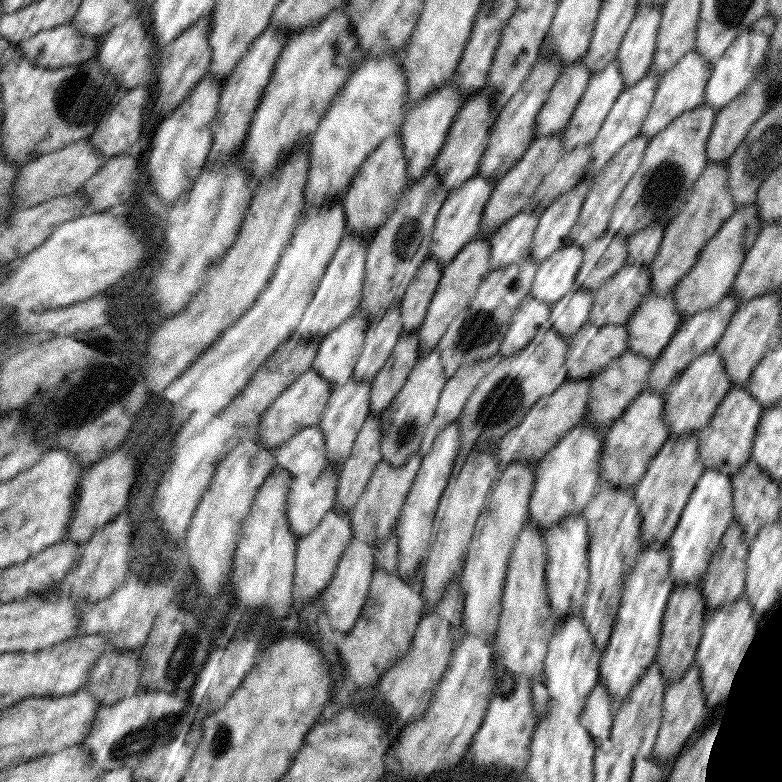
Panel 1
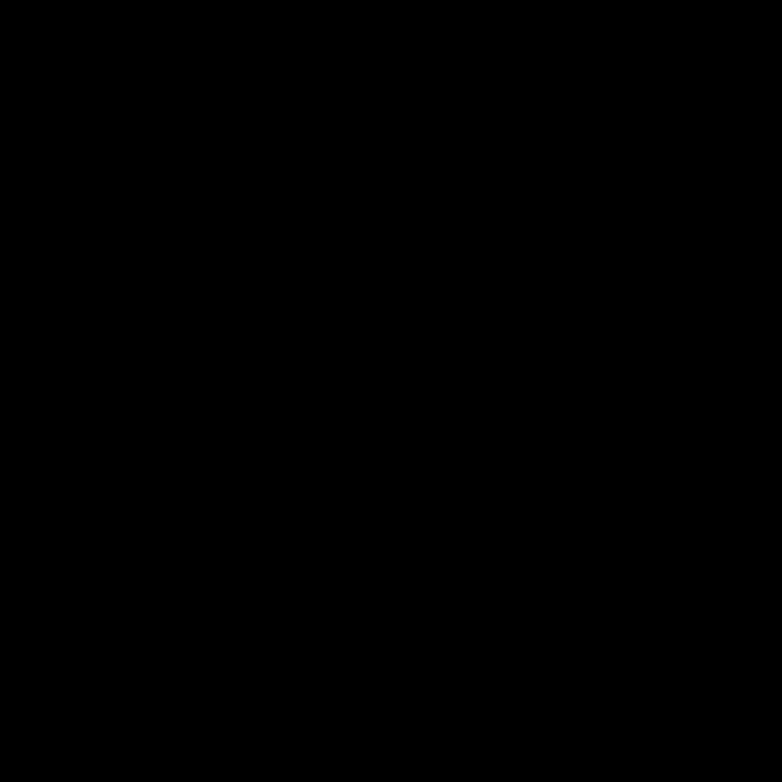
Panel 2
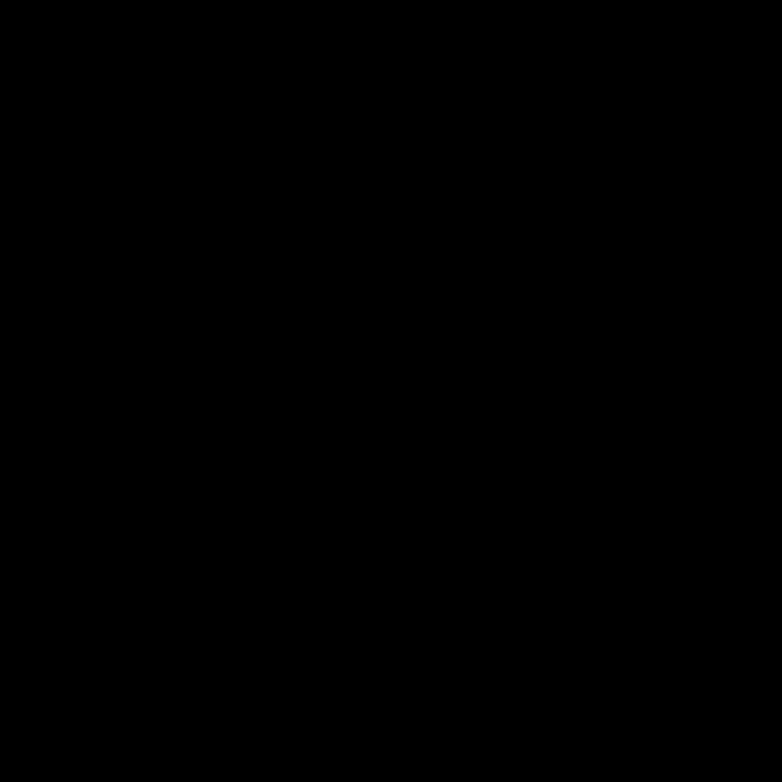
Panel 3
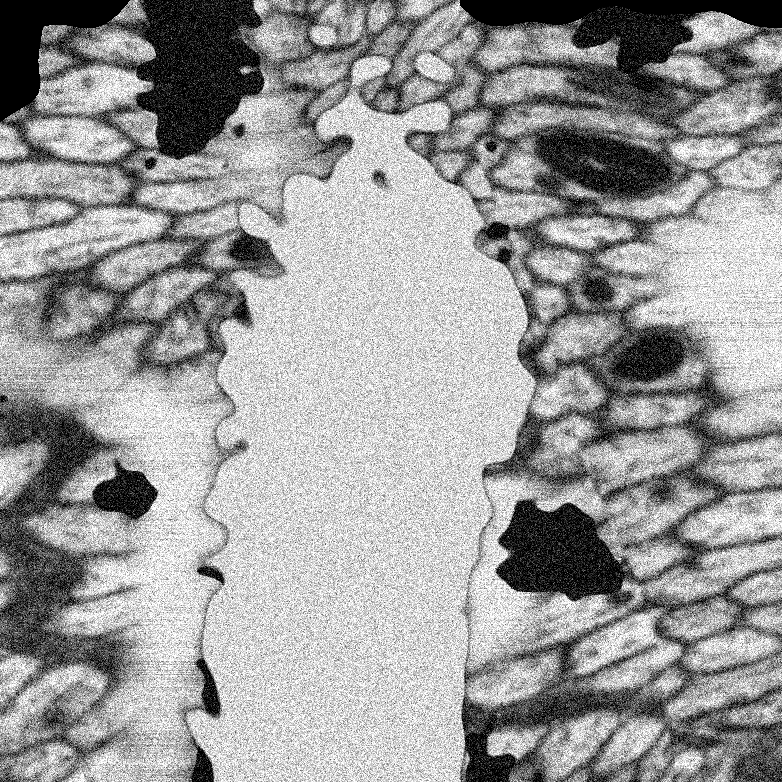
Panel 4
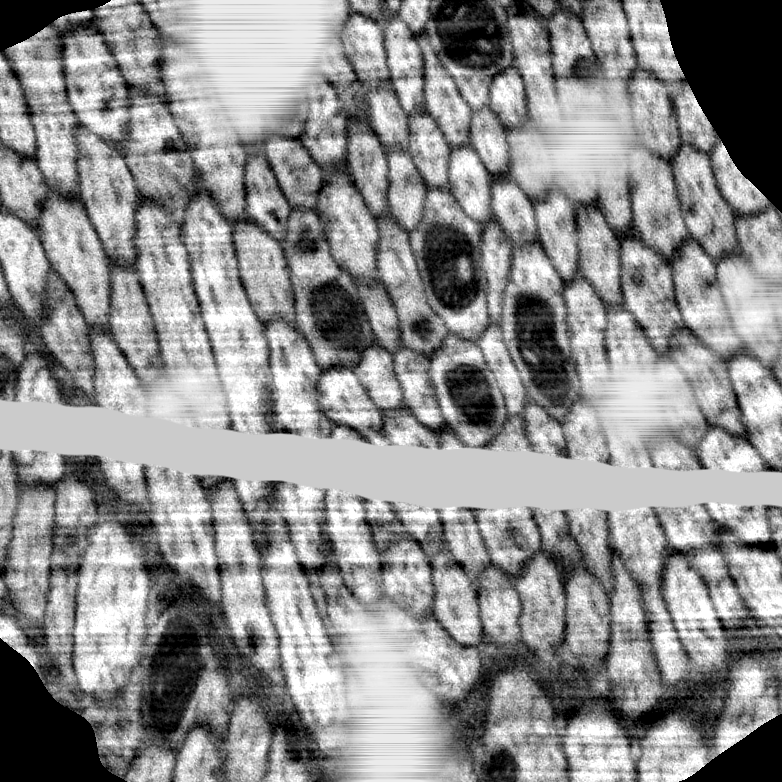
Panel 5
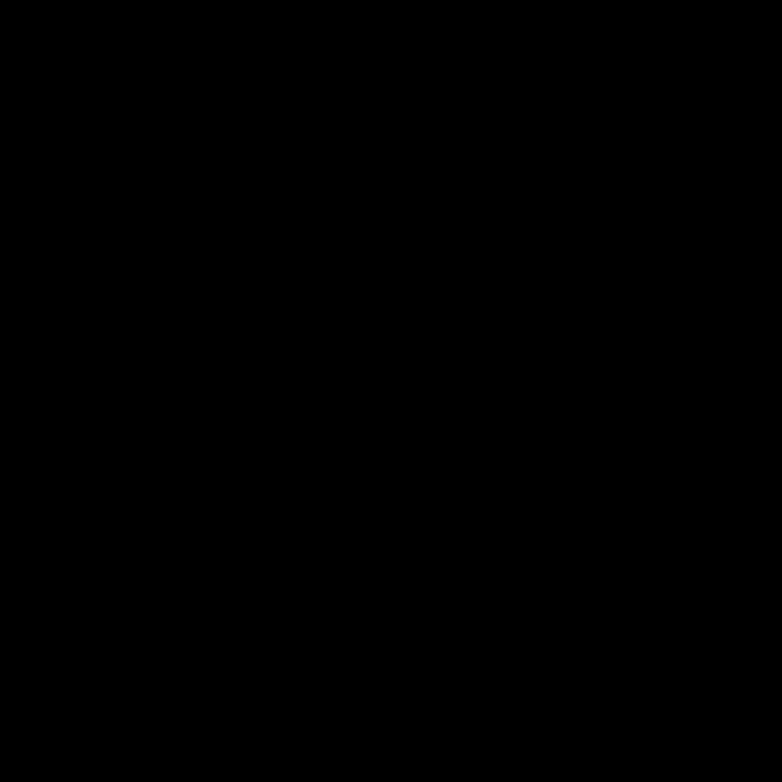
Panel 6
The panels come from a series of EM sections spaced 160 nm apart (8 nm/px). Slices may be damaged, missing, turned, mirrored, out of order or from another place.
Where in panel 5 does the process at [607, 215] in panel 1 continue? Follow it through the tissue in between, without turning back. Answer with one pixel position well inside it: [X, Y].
[444, 102]

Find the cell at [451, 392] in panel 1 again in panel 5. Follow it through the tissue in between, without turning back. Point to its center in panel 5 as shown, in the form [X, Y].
[496, 357]

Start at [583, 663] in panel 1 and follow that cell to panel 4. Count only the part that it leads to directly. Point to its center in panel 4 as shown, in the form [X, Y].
[87, 140]

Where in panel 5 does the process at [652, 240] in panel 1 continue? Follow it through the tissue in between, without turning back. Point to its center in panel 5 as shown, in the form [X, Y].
[508, 97]

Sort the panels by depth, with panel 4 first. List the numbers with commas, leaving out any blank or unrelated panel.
4, 5, 1

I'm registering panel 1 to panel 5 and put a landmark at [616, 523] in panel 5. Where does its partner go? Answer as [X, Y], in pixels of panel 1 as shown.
[484, 675]

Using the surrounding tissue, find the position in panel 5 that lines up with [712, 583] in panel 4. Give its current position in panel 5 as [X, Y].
[66, 201]

